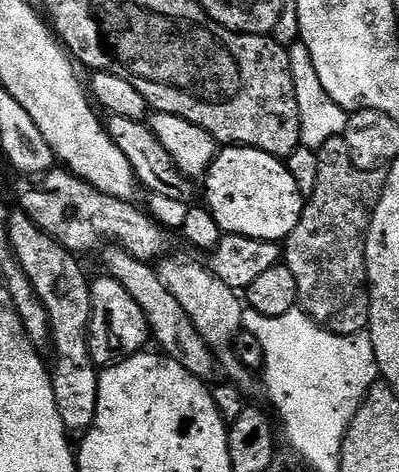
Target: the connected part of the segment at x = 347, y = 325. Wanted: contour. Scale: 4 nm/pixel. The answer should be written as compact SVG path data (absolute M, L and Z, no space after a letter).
M343 136L327 140L327 144L319 147L317 159L319 160L319 180L315 183L315 192L308 195L307 201L304 203L299 224L289 233L289 237L284 239L283 262L284 265L291 268L291 272L295 272L295 284L299 284L297 301L300 309L304 310L317 325L322 326L324 330L329 330L333 334L360 334L369 329L369 273L367 272L367 260L365 259L365 237L369 231L377 201L381 199L383 178L380 173L372 170L355 168L355 160L351 160L351 148L347 148L347 140Z

